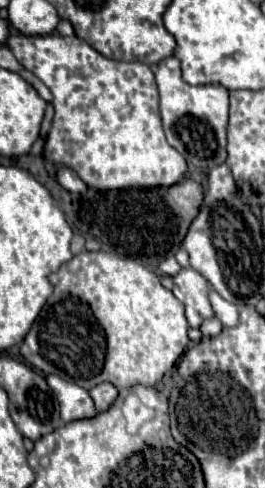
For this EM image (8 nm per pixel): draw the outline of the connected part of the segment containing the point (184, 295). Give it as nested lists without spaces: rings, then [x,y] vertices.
[[[192,267],[180,269],[180,273],[174,277],[172,293],[184,303],[186,319],[190,327],[200,327],[204,319],[214,315],[208,303],[208,291],[210,291],[210,283]]]

